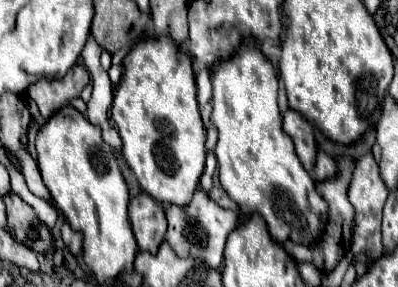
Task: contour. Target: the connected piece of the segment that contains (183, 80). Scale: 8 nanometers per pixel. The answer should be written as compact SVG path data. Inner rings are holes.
M171 37L137 41L123 59L123 77L113 91L111 113L139 185L159 203L187 205L199 185L207 153L191 57L181 55Z

